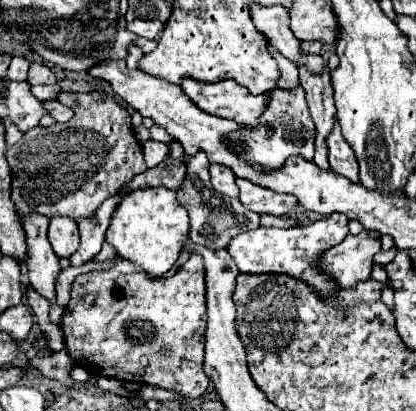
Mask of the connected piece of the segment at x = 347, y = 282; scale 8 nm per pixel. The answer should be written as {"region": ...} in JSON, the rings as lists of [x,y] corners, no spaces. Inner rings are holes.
{"region":[[[367,231],[359,235],[347,235],[339,245],[319,255],[317,267],[321,273],[333,279],[337,287],[349,289],[359,281],[367,281],[371,277],[371,259],[379,249],[381,241],[367,235]]]}

